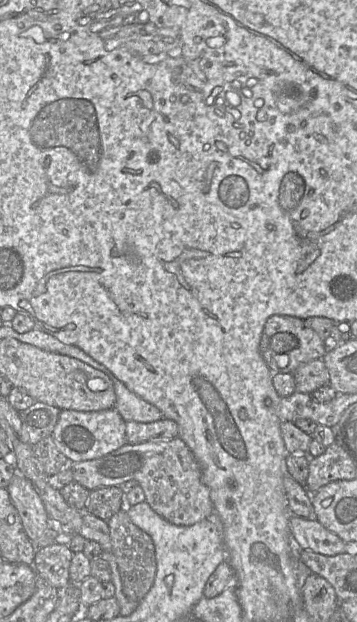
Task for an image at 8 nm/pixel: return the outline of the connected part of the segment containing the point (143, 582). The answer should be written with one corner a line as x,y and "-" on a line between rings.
127,508
120,510
108,520
112,552
116,557
128,599
140,603
152,588
157,574
156,548
151,536
136,526
130,519

